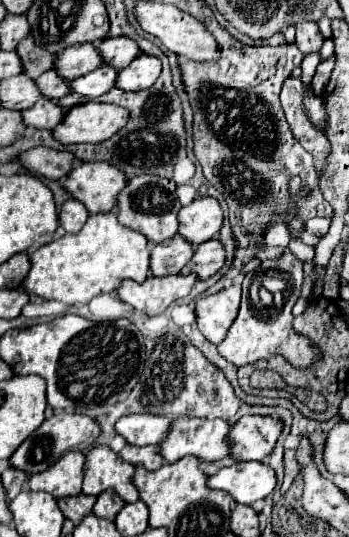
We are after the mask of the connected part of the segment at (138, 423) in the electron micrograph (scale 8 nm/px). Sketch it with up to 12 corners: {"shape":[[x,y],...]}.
{"shape":[[122,415],[116,433],[130,445],[158,445],[172,419]]}

